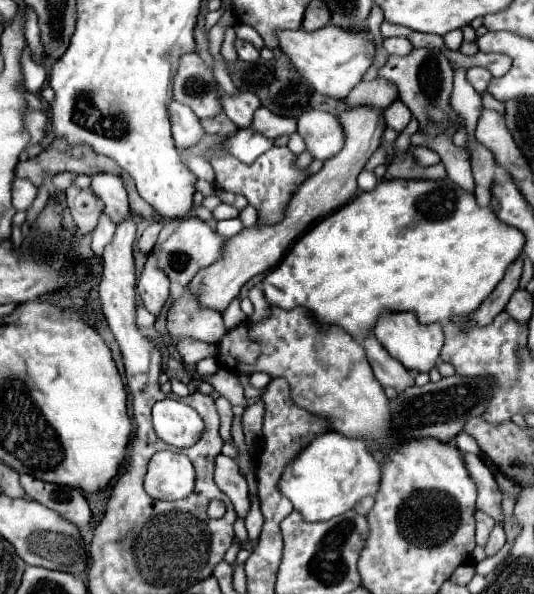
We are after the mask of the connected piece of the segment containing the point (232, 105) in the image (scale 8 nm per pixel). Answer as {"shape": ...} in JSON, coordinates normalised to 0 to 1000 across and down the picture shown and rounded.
{"shape":[[[448,155],[444,162],[425,162],[414,158],[418,172],[418,189],[448,212],[448,215],[466,215],[474,202],[474,189],[489,178],[485,165],[470,155]]]}

